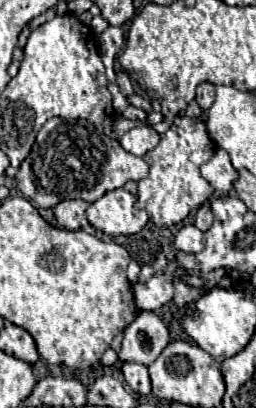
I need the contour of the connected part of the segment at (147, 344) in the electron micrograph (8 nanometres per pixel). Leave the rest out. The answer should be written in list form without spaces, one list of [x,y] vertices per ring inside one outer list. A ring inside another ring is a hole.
[[[142,311],[126,327],[122,349],[118,353],[120,361],[134,361],[150,365],[170,343],[168,329],[162,319],[152,311]]]

